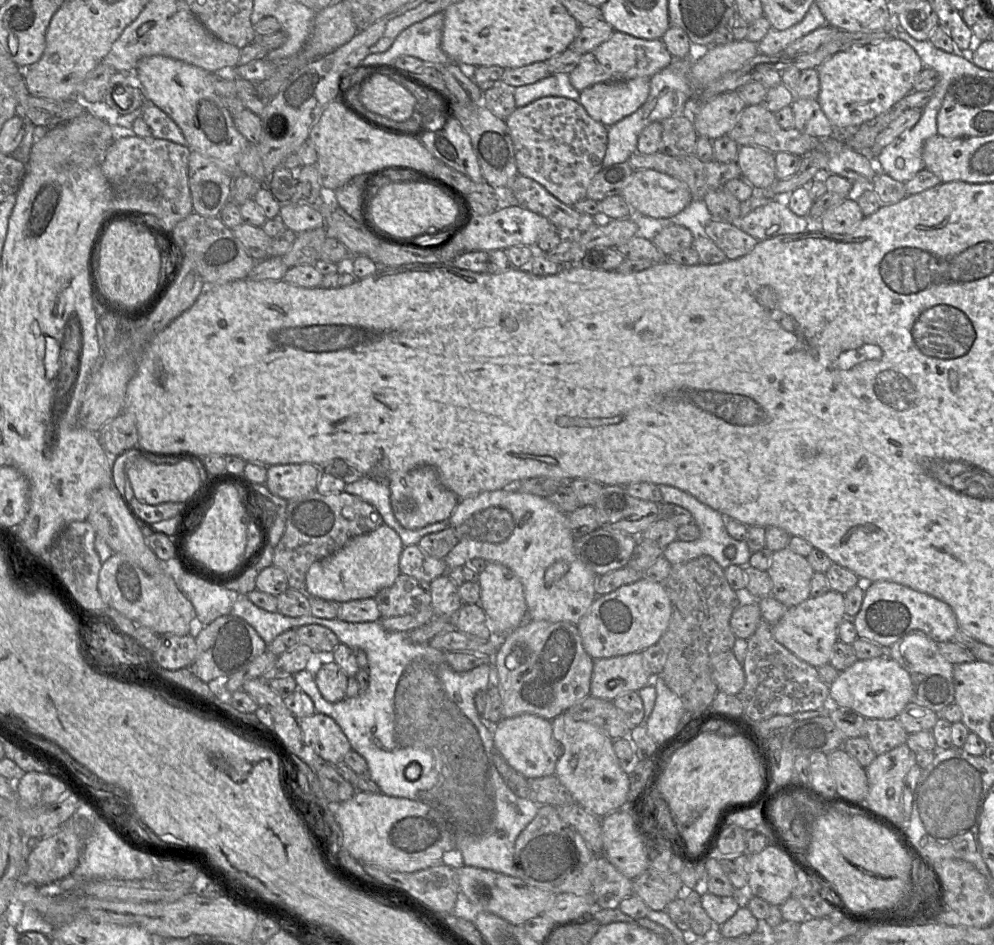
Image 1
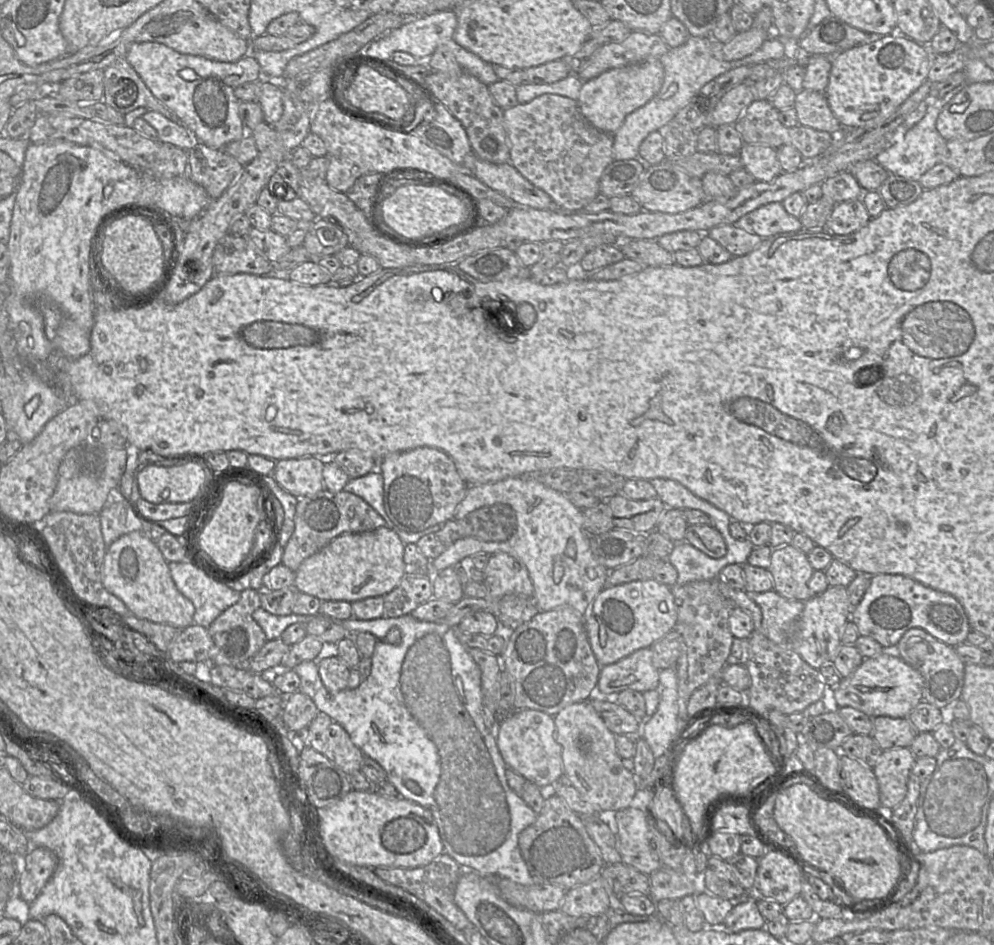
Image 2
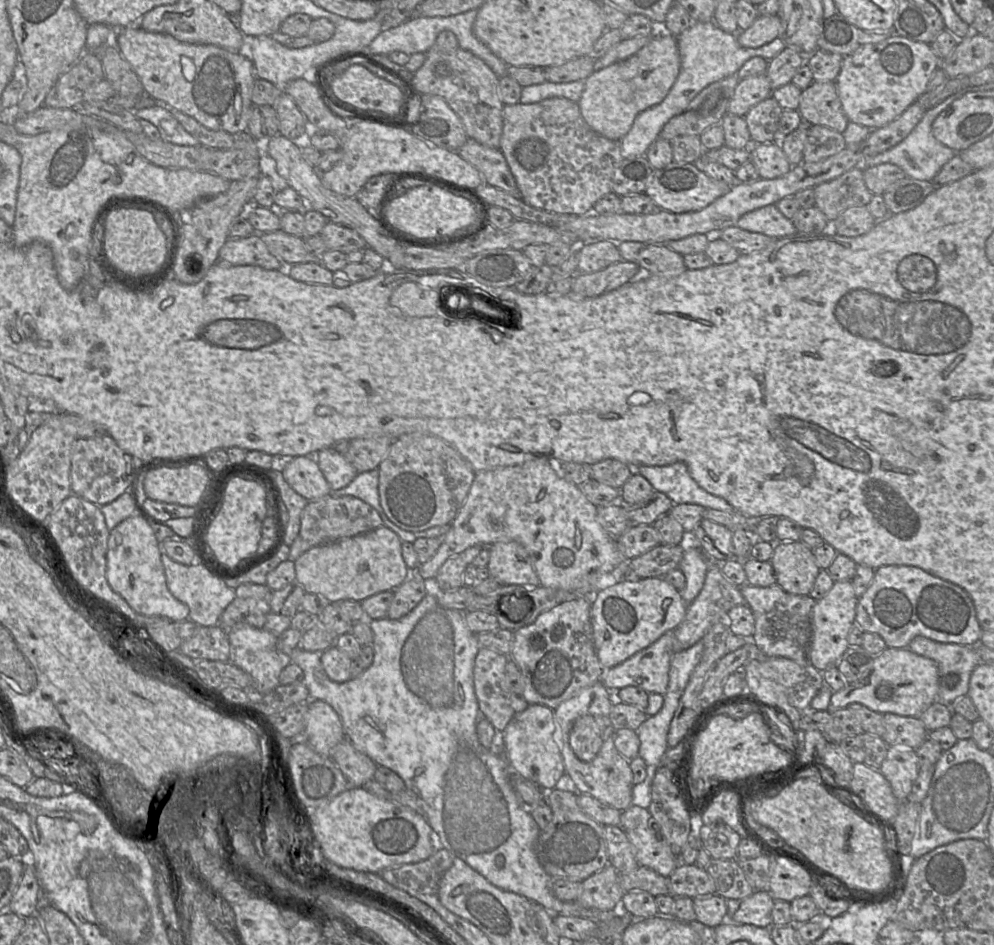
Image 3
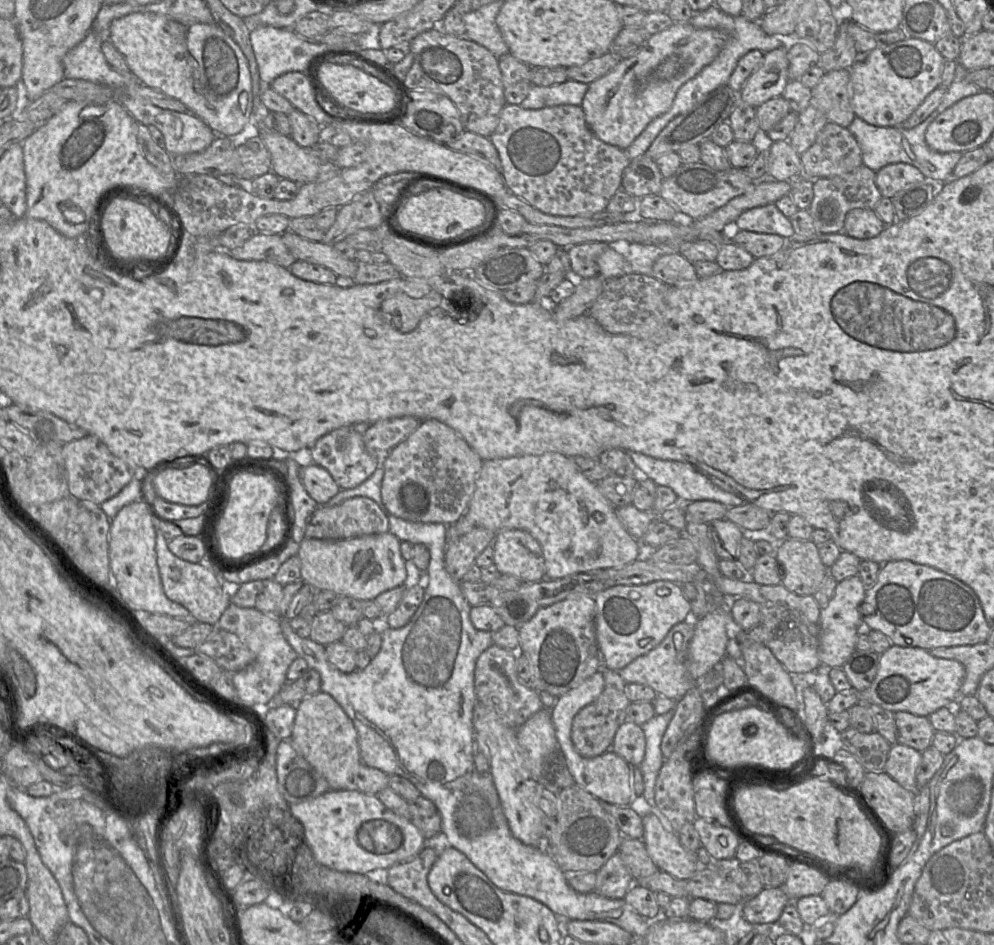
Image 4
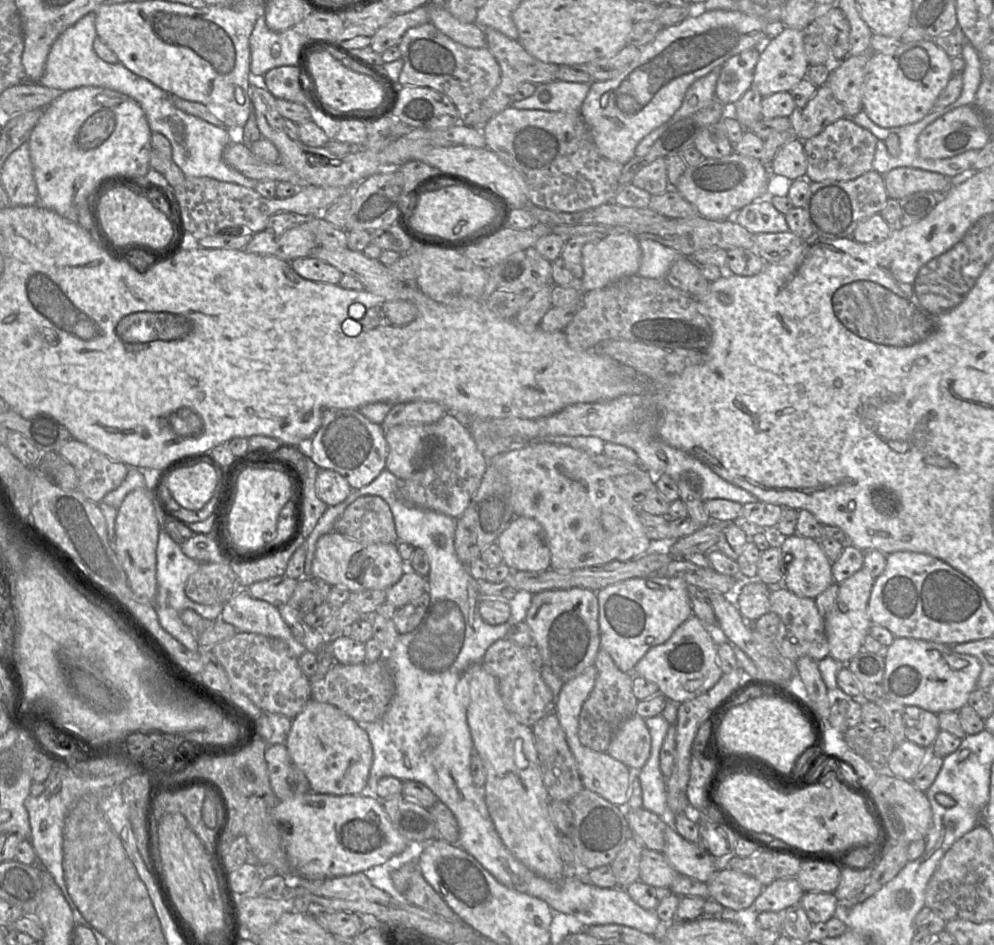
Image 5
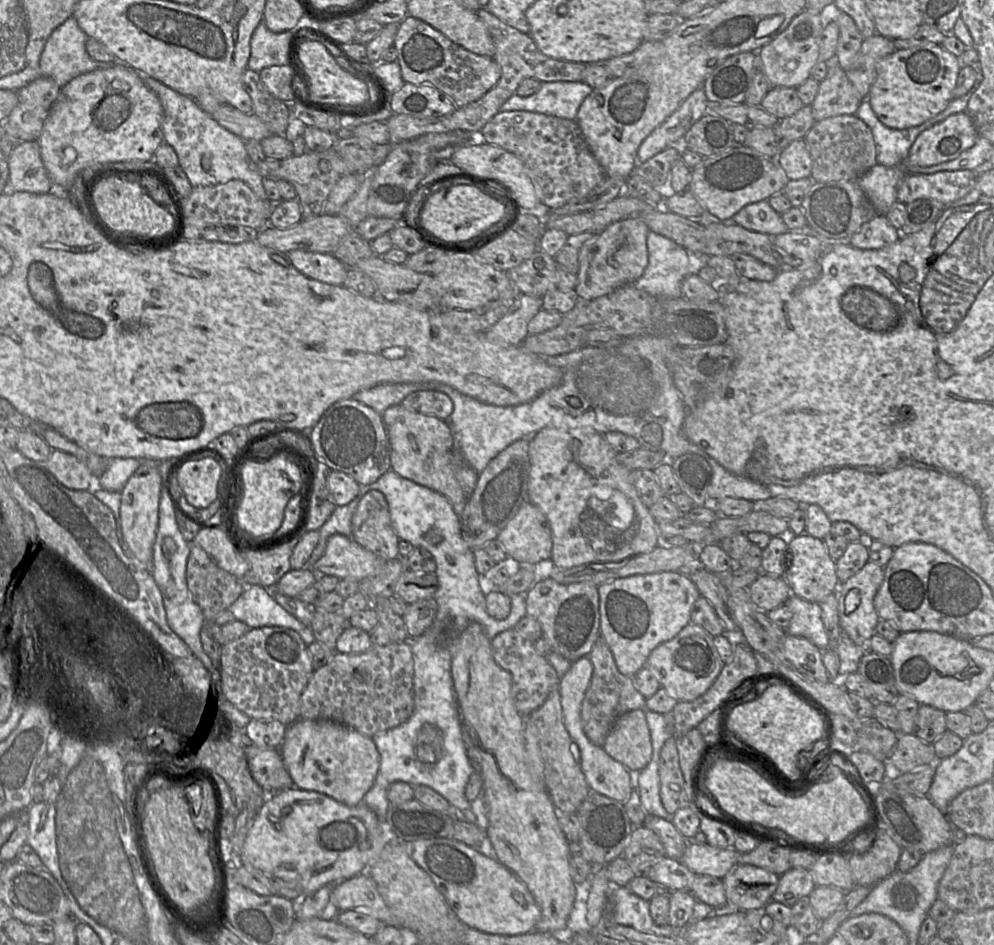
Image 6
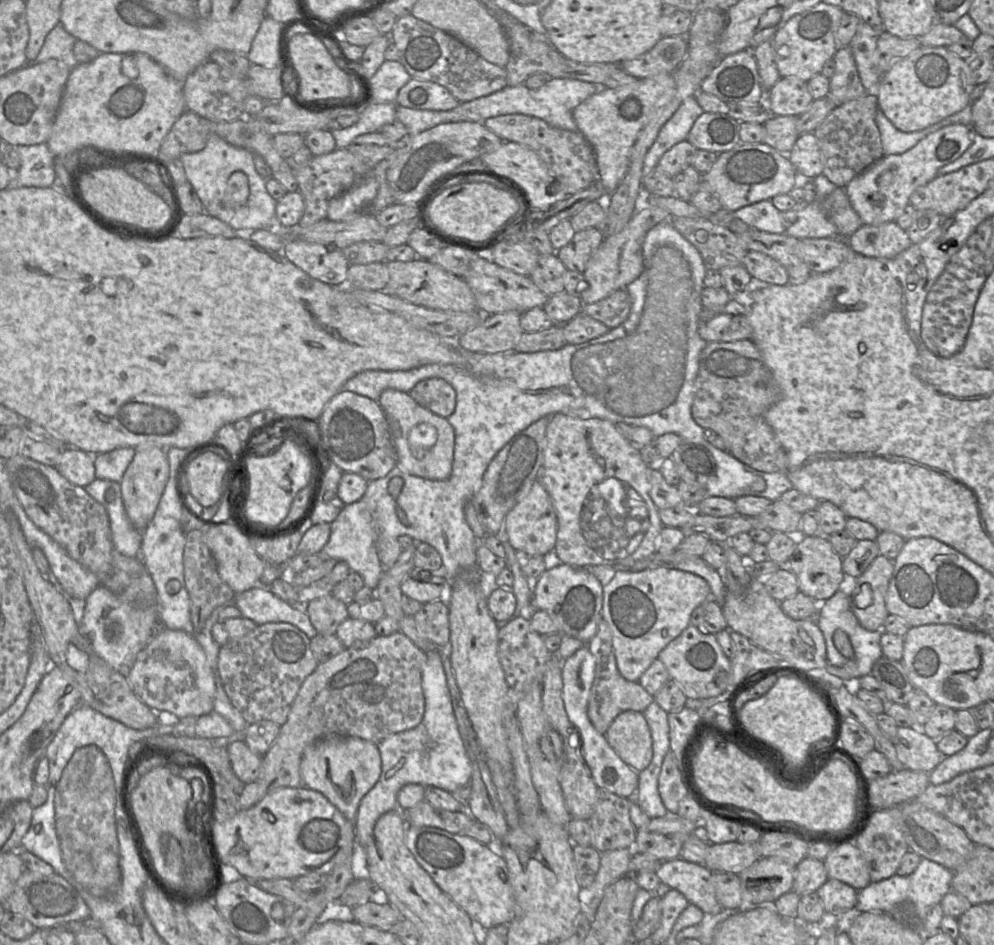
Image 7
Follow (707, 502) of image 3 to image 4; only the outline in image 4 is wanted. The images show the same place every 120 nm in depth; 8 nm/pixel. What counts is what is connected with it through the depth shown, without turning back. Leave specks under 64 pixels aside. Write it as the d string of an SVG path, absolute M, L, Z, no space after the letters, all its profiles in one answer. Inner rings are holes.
M628 449L621 450L625 451L625 453L631 457L637 467L637 474L651 479L657 485L671 488L683 504L698 500L714 500L724 504L729 509L744 503L744 500L741 497L721 489L688 462L658 459Z

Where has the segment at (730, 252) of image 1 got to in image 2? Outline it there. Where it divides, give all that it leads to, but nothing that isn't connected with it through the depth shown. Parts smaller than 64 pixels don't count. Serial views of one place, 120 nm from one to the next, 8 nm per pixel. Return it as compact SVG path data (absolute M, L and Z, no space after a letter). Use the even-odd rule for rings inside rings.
M733 224L716 226L704 234L708 234L733 257L750 253L763 240L757 234L748 233L744 229L735 227Z

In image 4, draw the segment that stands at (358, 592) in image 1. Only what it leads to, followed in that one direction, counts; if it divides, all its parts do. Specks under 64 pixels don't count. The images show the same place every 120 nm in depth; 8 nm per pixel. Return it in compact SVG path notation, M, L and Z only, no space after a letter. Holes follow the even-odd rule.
M390 532L345 540L304 538L297 553L301 561L301 579L315 591L328 590L338 596L347 596L358 600L374 600L385 591L410 583L411 562L406 562L401 556L400 543L401 541Z

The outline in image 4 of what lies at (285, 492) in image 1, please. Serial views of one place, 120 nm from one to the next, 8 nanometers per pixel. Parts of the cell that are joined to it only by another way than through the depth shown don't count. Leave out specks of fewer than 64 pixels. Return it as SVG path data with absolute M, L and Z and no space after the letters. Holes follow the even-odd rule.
M315 463L301 467L300 478L306 491L319 505L326 504L340 491L331 474Z

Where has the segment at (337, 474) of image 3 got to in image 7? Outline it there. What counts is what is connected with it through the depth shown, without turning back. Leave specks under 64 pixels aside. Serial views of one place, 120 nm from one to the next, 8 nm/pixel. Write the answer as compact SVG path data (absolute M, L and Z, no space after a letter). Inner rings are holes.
M341 389L327 403L317 419L317 423L324 454L330 462L336 464L343 472L356 473L371 481L386 476L397 464L390 425L378 401Z

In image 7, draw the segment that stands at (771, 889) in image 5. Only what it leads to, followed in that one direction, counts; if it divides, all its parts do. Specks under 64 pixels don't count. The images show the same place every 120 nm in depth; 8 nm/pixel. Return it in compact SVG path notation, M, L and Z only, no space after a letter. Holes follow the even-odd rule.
M806 856L795 867L792 891L802 896L817 891L828 879L824 861Z

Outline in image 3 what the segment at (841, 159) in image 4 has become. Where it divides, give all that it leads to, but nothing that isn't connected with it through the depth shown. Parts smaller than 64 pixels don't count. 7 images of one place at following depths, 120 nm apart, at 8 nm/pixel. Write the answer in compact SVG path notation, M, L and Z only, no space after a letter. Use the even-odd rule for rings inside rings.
M821 125L809 126L803 162L815 163L833 156L847 147L842 133Z

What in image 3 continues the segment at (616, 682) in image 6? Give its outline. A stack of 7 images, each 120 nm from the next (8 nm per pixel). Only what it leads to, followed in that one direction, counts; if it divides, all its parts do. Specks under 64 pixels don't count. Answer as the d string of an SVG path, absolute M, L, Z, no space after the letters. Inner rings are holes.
M587 714L578 717L570 732L570 746L574 754L583 762L592 761L613 728L610 716Z

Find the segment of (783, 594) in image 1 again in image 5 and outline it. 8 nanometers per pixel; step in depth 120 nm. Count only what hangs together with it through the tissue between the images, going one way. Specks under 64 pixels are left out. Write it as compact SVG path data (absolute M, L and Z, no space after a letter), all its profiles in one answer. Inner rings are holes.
M794 534L783 538L780 548L787 568L781 585L789 591L815 599L834 582L832 562L819 540Z

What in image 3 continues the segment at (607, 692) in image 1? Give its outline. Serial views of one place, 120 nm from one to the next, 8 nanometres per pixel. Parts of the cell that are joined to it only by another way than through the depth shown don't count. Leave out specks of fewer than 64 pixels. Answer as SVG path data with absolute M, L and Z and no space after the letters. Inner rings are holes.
M668 630L647 648L606 669L601 678L603 684L612 692L637 686L648 693L664 695L669 683L674 639L674 630Z

